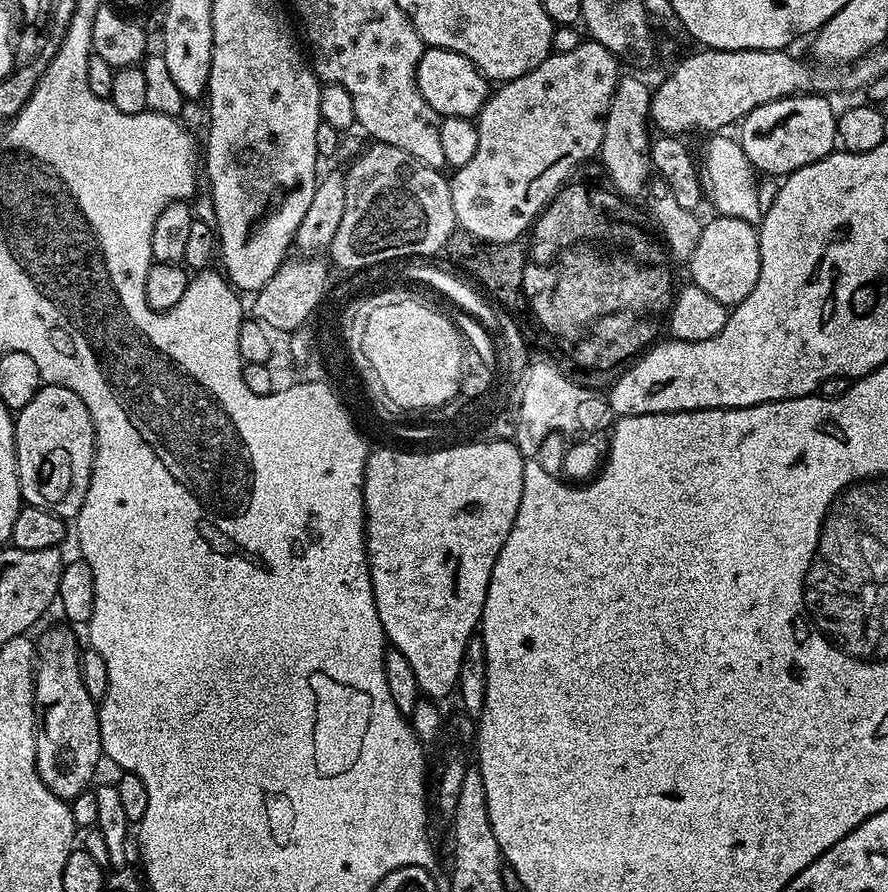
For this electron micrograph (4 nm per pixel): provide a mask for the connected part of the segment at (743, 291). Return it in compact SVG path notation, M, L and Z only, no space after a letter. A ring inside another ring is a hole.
M724 214L704 224L698 246L688 261L691 281L712 298L729 306L741 304L753 292L761 273L759 233L743 217Z

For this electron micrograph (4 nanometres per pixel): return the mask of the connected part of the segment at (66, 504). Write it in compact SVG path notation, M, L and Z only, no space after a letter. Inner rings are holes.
M44 384L37 390L30 402L15 413L14 419L20 498L25 505L33 504L36 508L21 507L18 518L14 521L11 547L22 550L46 550L63 545L64 524L56 516L74 518L82 510L82 502L86 498L86 490L90 486L94 454L98 450L90 410L86 410L86 402L82 402L82 398L78 398L78 394L74 394L74 390L68 390L57 384Z

